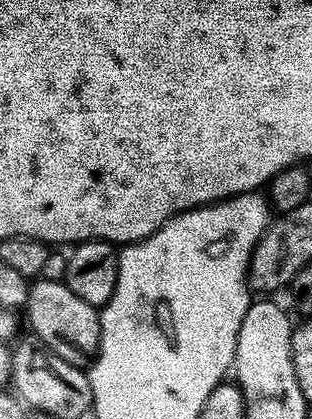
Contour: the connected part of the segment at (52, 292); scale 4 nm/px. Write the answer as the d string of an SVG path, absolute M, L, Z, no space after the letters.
M39 278L27 289L25 309L31 328L44 340L42 343L60 360L71 364L87 366L99 350L101 338L100 309L90 304L83 296L78 296L70 283Z

